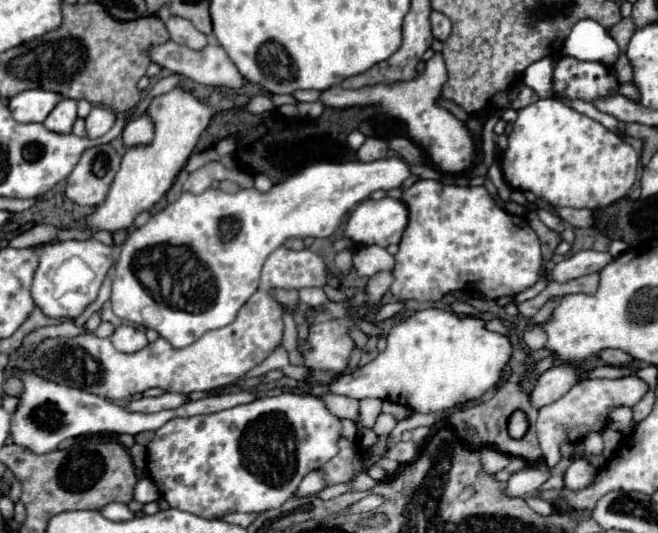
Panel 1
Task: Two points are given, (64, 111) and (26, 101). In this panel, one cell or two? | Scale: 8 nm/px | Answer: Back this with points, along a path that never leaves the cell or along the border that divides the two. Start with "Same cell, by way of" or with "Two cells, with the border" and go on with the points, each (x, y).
Two cells, with the border (43, 123), (45, 118), (53, 111), (53, 108), (63, 98)

